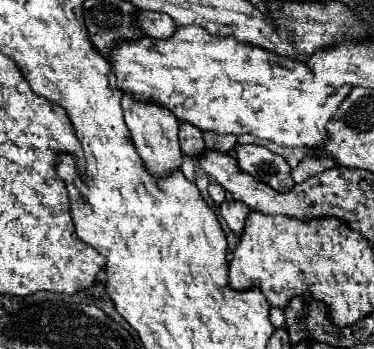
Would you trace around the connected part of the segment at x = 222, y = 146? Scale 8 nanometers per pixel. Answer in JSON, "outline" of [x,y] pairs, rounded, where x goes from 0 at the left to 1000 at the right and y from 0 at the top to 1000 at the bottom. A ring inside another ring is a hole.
{"outline":[[[545,384],[545,407],[551,407],[551,424],[556,430],[572,430],[572,436],[615,436],[626,430],[626,418],[636,413],[631,390],[594,390],[594,384]]]}

